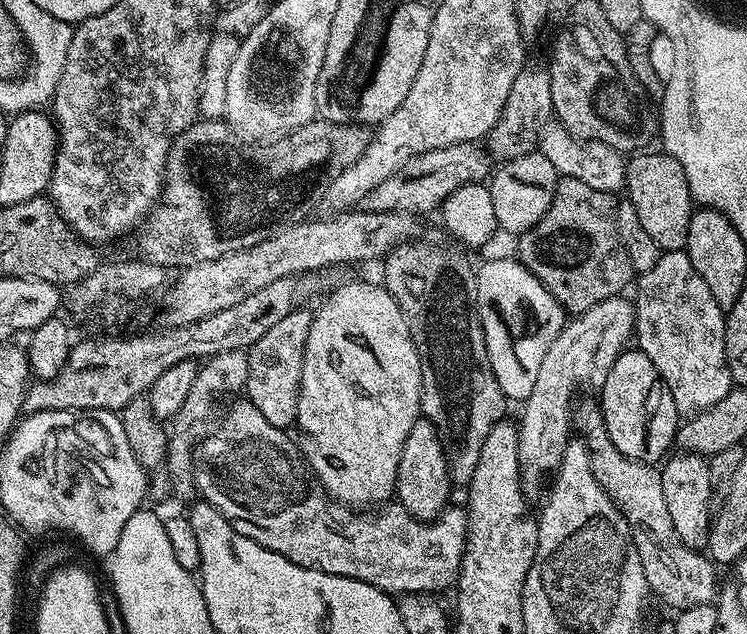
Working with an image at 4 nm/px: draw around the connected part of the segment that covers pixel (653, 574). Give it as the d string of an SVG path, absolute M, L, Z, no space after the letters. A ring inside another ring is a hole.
M595 403L584 404L575 409L574 428L588 445L588 451L592 453L592 469L594 478L602 486L602 490L614 502L616 509L626 518L626 522L632 527L632 537L638 550L638 558L642 558L642 570L646 574L651 595L656 596L671 610L689 608L690 606L702 606L713 603L718 596L718 583L716 584L716 572L713 561L703 551L691 548L680 543L678 533L674 531L674 522L670 522L670 510L666 510L666 497L662 494L662 478L659 471L650 464L637 464L636 461L626 458L614 442L610 442L610 434L606 430L604 415L600 413Z

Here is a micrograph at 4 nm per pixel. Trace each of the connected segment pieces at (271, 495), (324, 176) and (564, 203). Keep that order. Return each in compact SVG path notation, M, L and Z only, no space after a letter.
M240 398L236 401L238 401L237 404L232 408L232 440L228 436L216 436L213 440L206 441L205 439L203 441L202 449L204 448L204 456L200 454L195 457L196 474L194 479L197 493L223 514L234 526L234 530L238 530L238 534L246 534L246 538L250 538L254 542L274 550L274 554L282 554L282 558L286 558L298 566L306 566L310 570L322 570L326 574L338 574L342 578L354 578L358 582L366 582L370 586L374 586L378 590L387 592L396 598L405 594L435 593L436 580L432 577L432 567L435 564L444 572L450 571L451 568L452 571L459 569L460 557L464 554L464 542L468 538L468 513L463 507L455 508L455 506L449 506L435 520L415 520L408 511L399 506L393 506L393 508L385 507L383 509L385 512L381 516L355 516L352 513L355 511L349 510L347 507L334 506L328 493L314 479L314 473L309 468L308 461L304 459L297 441L295 439L291 440L287 436L289 433L285 429L275 428L269 422L266 422L266 418L258 412L247 398Z
M317 118L279 138L269 139L272 140L269 144L247 144L239 140L244 138L224 120L197 119L172 143L168 152L162 195L138 232L139 255L147 264L157 264L165 270L183 270L262 242L289 222L303 217L308 203L315 196L317 199L346 166L362 158L372 137L373 133L365 125L335 124Z
M569 176L557 179L554 198L529 232L519 237L520 253L518 259L546 290L562 305L565 313L579 314L590 310L598 302L609 300L611 296L621 295L628 283L634 280L630 266L630 258L626 258L626 250L622 250L622 242L616 229L616 206L618 200L611 192L594 190L594 186L586 186L586 182L578 182L578 178Z

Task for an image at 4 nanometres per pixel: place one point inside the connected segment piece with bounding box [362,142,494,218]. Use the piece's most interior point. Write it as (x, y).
(420, 185)

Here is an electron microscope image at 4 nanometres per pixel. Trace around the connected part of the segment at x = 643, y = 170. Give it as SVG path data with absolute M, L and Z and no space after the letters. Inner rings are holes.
M640 150L627 161L624 169L626 198L638 210L638 219L658 242L661 252L679 252L687 249L690 234L690 218L694 211L694 201L686 174L674 157L663 150Z

